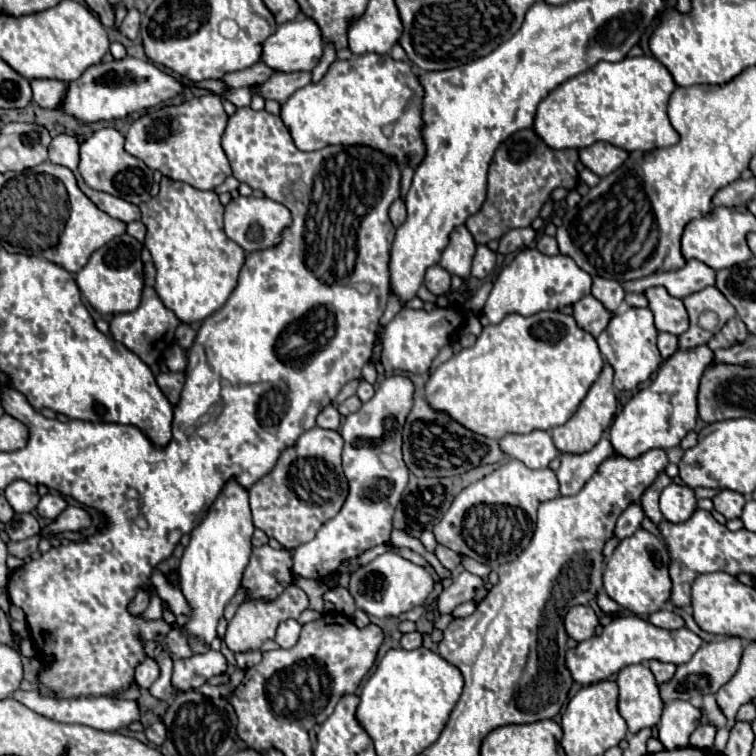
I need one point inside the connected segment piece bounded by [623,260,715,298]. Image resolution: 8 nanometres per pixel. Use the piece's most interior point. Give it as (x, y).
(694, 276)

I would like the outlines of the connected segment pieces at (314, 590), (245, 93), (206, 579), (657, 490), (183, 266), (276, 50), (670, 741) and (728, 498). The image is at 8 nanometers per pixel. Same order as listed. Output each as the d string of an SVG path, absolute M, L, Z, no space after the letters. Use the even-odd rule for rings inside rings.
M293 576L295 584L305 590L305 594L309 596L309 608L311 610L317 610L317 612L323 612L323 592L327 590L327 584L323 580L311 580L311 578L301 578L301 576Z
M225 88L223 98L233 102L237 108L243 108L243 106L249 106L249 102L251 102L251 90L249 88L237 88L237 90Z
M229 480L221 490L219 498L213 502L205 520L191 532L191 542L183 552L179 564L179 578L181 578L181 592L191 608L187 614L187 624L181 628L171 628L163 640L163 648L169 652L173 660L191 658L193 650L189 640L197 638L203 644L211 644L215 638L215 628L227 602L233 598L237 588L241 586L243 570L249 564L251 556L251 536L253 536L253 522L249 510L249 494L243 486L235 480Z
M661 472L661 474L657 476L657 480L645 490L645 494L643 494L643 498L641 498L641 508L643 508L645 516L647 516L653 524L659 524L659 520L663 518L663 516L661 516L661 510L659 510L659 494L661 494L661 490L663 490L669 482L671 482L671 478L669 478L665 472Z
M171 178L161 180L161 190L141 206L141 222L147 226L145 246L157 270L155 290L161 302L185 322L201 322L217 312L237 286L245 250L223 232L223 204L217 192L203 192Z
M299 16L293 22L285 22L281 24L275 34L271 34L263 44L261 44L261 62L265 66L269 66L273 72L311 72L321 54L323 54L323 38L321 38L321 30L319 26L307 18L307 16Z
M675 700L663 708L659 722L659 740L667 750L689 746L691 732L699 726L703 710L685 700Z
M721 490L721 492L717 492L715 498L713 498L715 510L721 512L727 520L739 518L745 502L747 502L747 498L745 498L743 494L739 494L739 492L733 492L733 490Z

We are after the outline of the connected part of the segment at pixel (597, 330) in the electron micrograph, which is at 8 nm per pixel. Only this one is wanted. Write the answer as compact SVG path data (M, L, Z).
M591 294L585 296L585 298L581 298L581 300L575 304L575 310L573 310L573 316L575 316L577 324L579 324L583 330L591 332L593 336L601 334L601 332L607 328L607 324L609 324L609 320L613 318L613 314L615 314L615 312L605 310L605 306L603 306L597 298L593 298Z

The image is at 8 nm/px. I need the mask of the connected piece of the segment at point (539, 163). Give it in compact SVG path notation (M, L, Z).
M525 128L509 136L495 152L489 164L489 188L487 200L481 210L471 216L465 226L473 234L477 244L487 244L489 240L501 238L505 232L513 228L531 226L531 222L539 216L541 206L549 198L549 194L563 186L573 190L579 176L575 170L577 150L549 150L541 138L537 138L533 128Z

